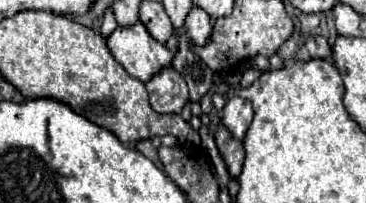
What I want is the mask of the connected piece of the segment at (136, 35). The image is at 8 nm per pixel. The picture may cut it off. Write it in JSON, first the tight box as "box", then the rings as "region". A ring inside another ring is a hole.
{"box":[106,20,172,82],"region":[[[140,20],[128,28],[118,26],[106,38],[106,44],[126,72],[142,82],[148,82],[160,68],[170,66],[172,60],[172,52],[156,42]]]}

